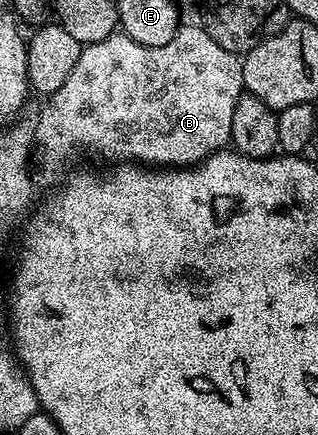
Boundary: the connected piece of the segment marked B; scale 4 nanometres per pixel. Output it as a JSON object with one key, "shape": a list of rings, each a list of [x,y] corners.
{"shape":[[[184,24],[175,32],[173,39],[169,39],[169,43],[161,47],[145,47],[129,39],[127,33],[116,31],[110,33],[105,39],[101,39],[101,43],[83,46],[73,71],[69,71],[69,79],[65,79],[65,83],[61,83],[61,87],[57,87],[57,91],[50,94],[49,99],[44,100],[47,102],[44,103],[43,110],[38,110],[35,119],[34,148],[38,152],[40,149],[44,159],[52,161],[55,165],[61,164],[66,157],[71,157],[82,149],[91,153],[96,145],[100,155],[105,160],[111,161],[107,163],[142,163],[147,167],[190,167],[200,164],[206,157],[219,152],[220,149],[228,148],[233,127],[233,107],[237,105],[237,99],[243,96],[244,92],[242,60],[236,54],[225,51],[225,47],[221,47],[221,43],[217,43],[217,39],[209,36],[198,24]]]}

